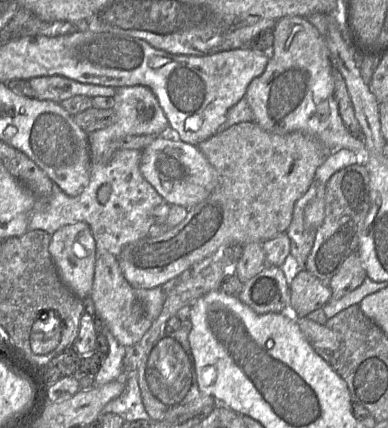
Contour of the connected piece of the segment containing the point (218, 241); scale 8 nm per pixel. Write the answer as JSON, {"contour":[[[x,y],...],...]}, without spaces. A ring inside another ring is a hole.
{"contour":[[[254,121],[241,122],[218,132],[196,145],[217,173],[217,184],[210,195],[189,208],[187,216],[158,237],[145,237],[126,245],[117,261],[128,283],[135,288],[161,287],[205,258],[231,245],[263,243],[289,227],[294,206],[311,187],[317,168],[331,154],[319,139],[302,132],[275,134],[263,130]]]}

